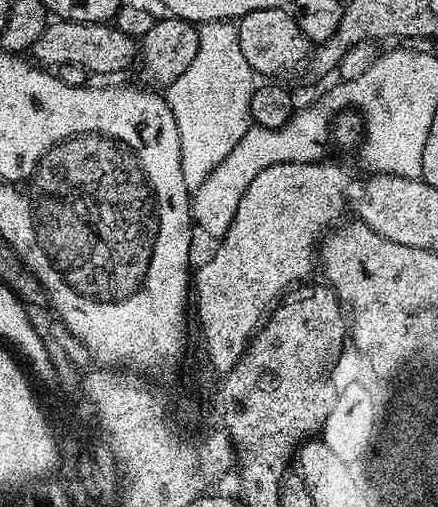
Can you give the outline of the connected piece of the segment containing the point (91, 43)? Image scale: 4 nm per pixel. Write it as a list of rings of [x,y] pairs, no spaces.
[[[56,20],[49,23],[42,38],[38,38],[38,42],[34,42],[30,56],[35,63],[41,66],[80,64],[85,73],[97,72],[100,76],[108,76],[111,72],[122,71],[131,60],[133,63],[137,59],[138,44],[133,37],[126,35],[112,22],[95,24],[94,22]]]

